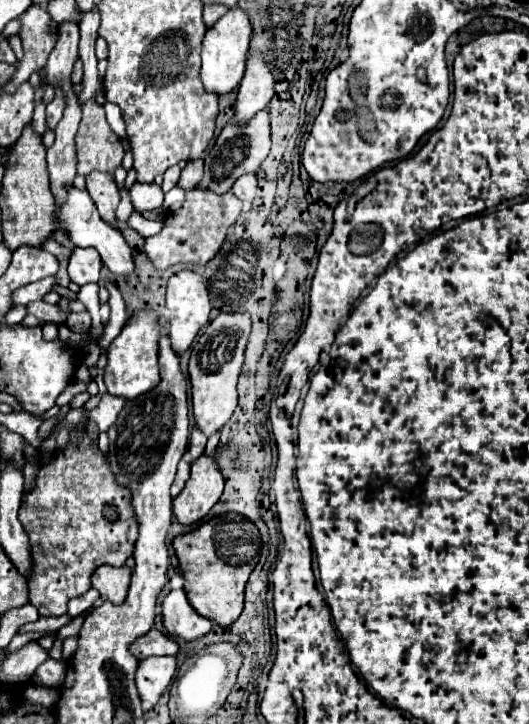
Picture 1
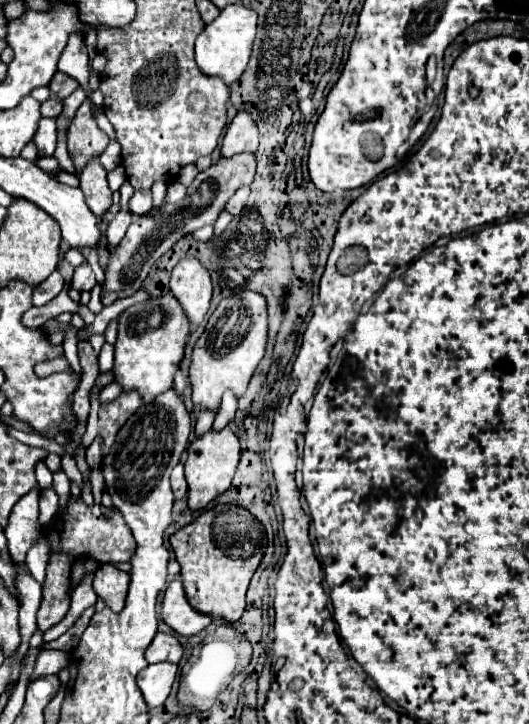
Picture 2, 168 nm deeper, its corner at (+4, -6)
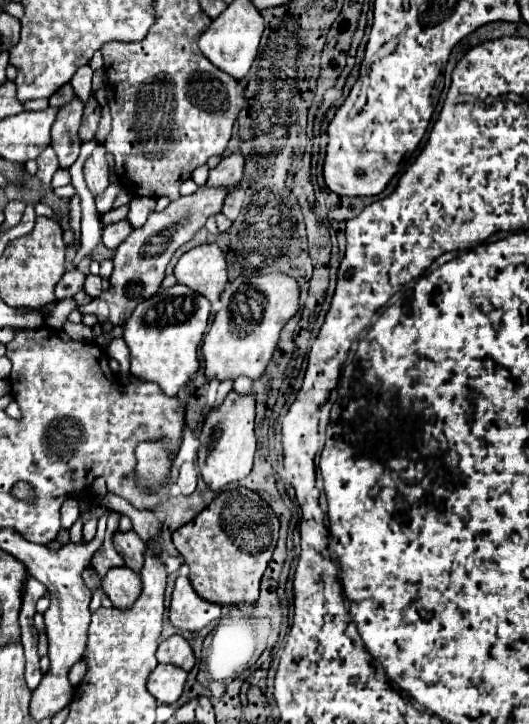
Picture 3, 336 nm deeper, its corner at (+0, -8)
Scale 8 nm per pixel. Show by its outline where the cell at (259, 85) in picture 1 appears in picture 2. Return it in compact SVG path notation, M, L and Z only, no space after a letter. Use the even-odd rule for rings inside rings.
M238 112L226 130L222 142L222 156L230 158L242 152L256 152L258 148L258 128L248 112Z

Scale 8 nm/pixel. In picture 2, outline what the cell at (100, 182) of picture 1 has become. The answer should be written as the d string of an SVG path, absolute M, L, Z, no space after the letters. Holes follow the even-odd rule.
M92 160L80 172L80 190L86 196L86 204L96 216L102 216L112 204L112 192L106 182L106 170L98 160Z

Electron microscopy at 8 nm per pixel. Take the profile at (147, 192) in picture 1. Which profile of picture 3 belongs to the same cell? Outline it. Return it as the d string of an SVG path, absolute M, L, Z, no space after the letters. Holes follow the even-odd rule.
M136 196L132 198L130 202L130 212L128 212L128 220L134 228L142 226L148 218L150 212L154 212L154 206L156 206L156 200L154 198L146 198L146 196Z

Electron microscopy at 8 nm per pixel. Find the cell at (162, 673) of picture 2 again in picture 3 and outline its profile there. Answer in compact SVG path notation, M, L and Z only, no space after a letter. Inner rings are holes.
M158 664L148 678L148 692L156 698L158 704L174 704L186 682L186 670L174 664Z

